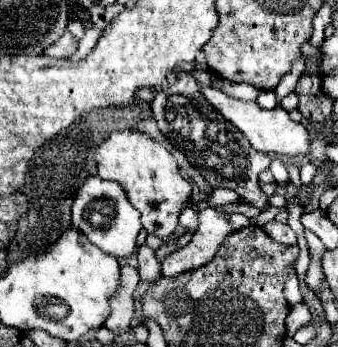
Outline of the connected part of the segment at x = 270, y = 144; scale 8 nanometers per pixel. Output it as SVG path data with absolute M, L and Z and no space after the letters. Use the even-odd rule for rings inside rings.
M202 87L200 93L204 95L204 99L226 119L230 121L234 127L238 127L240 133L246 135L246 139L250 141L250 145L262 153L268 155L278 155L278 157L288 157L288 159L296 159L296 157L306 157L310 153L310 137L308 131L302 123L296 123L290 119L288 111L284 111L282 107L274 107L274 109L262 109L256 101L242 101L236 97L226 95L220 89L214 87Z

